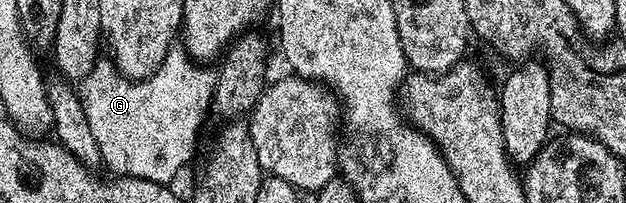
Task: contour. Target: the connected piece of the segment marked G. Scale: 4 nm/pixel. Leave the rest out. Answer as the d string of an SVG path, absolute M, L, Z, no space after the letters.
M174 45L165 54L157 72L146 79L129 79L118 71L112 58L101 57L93 64L93 70L80 80L79 94L87 125L91 125L95 145L99 145L102 164L106 168L109 166L114 176L146 179L166 185L174 182L172 179L184 169L185 162L197 147L197 133L205 113L210 112L213 89L217 86L217 71L204 71L201 67L204 66L190 59L184 46Z

